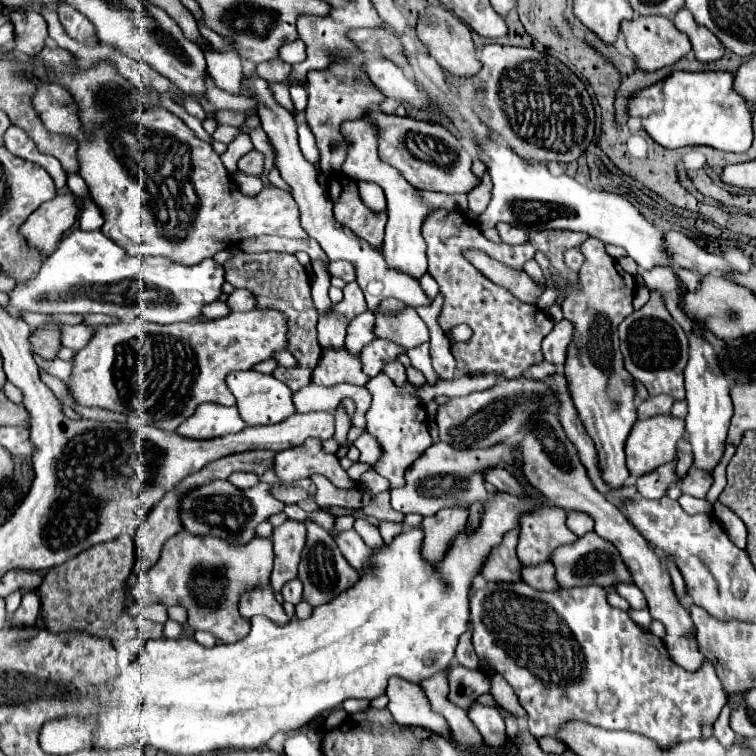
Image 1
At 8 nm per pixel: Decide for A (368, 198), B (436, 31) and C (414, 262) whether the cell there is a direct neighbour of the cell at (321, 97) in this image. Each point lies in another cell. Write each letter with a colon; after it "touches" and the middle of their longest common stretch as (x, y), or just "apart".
A: apart
B: apart
C: touches (346, 138)

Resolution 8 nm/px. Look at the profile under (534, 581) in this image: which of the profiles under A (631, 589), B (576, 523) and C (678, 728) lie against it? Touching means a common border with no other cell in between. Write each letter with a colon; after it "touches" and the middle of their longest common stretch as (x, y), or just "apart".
A: apart
B: apart
C: touches (539, 589)

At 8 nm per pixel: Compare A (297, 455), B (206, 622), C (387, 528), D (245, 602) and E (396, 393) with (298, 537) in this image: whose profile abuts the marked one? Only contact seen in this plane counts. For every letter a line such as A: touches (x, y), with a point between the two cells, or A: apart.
A: apart
B: touches (273, 559)
C: apart
D: touches (273, 588)
E: apart

